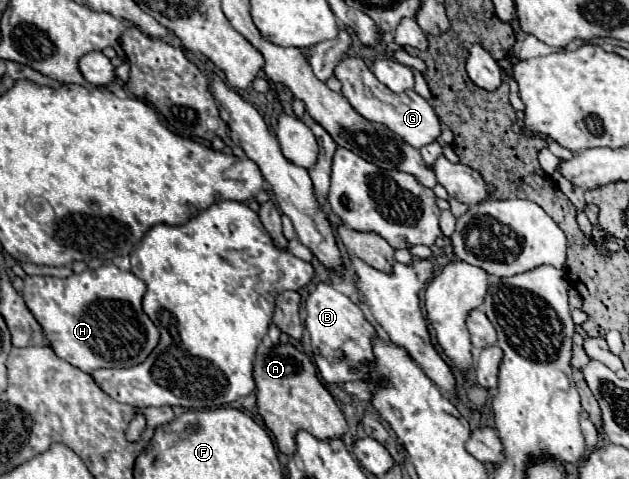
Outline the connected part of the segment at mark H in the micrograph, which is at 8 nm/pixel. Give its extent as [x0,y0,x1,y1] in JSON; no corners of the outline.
[21,265,159,373]

